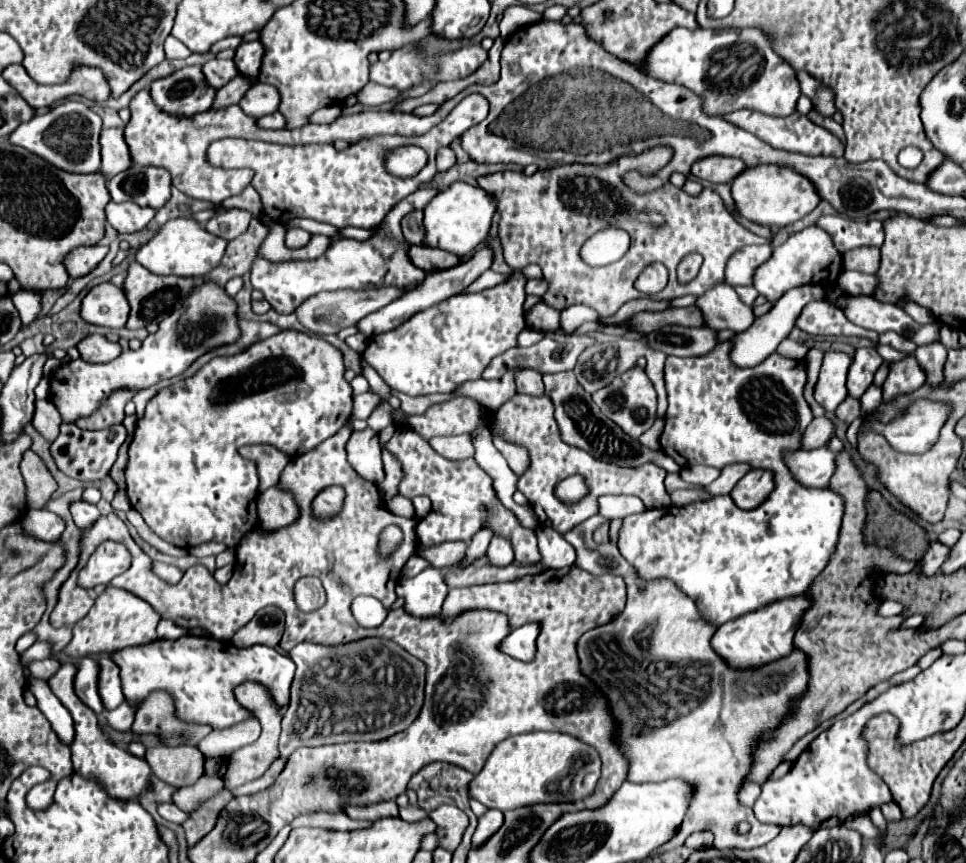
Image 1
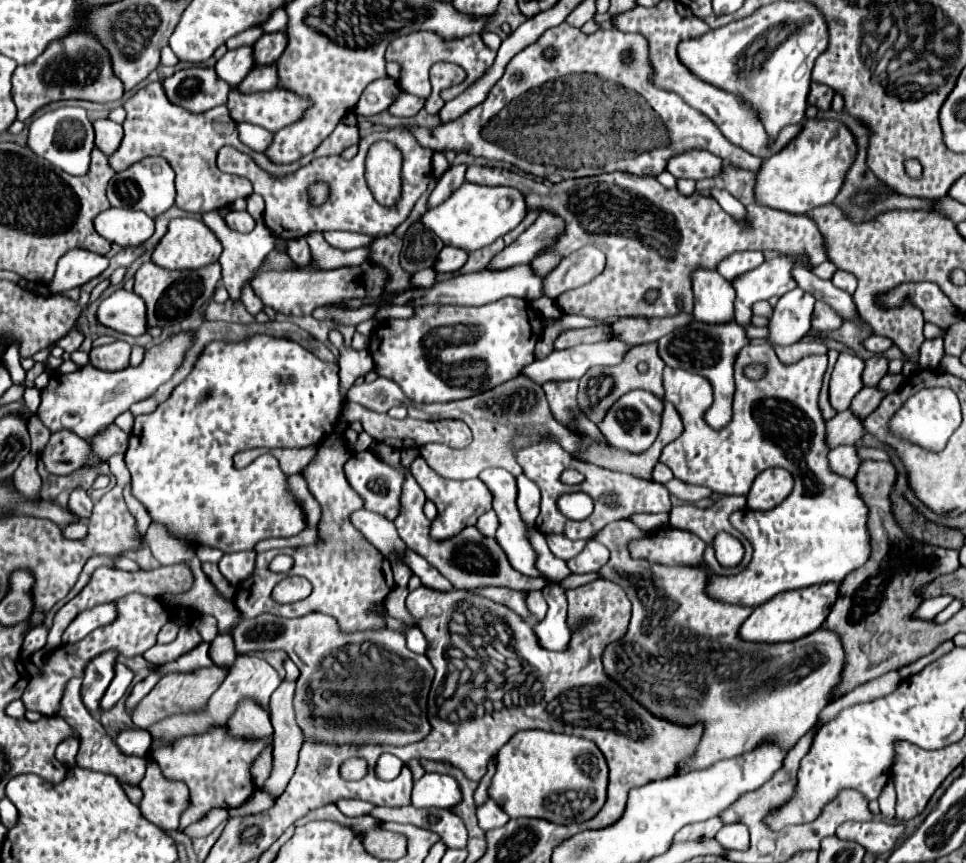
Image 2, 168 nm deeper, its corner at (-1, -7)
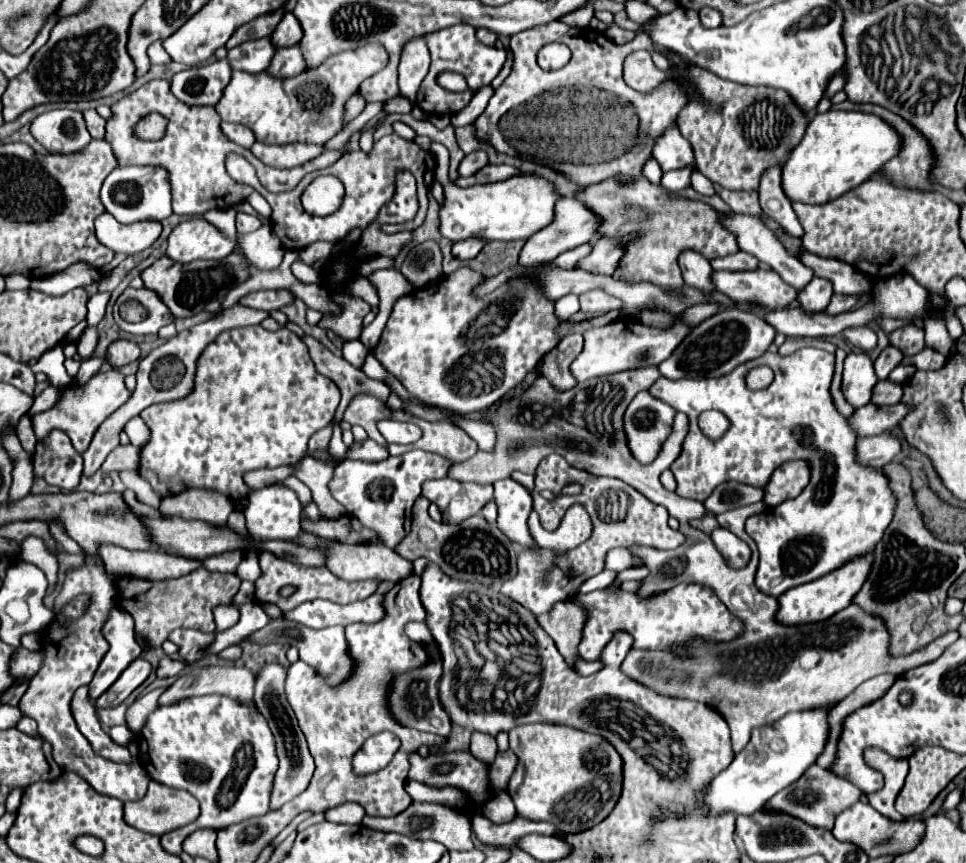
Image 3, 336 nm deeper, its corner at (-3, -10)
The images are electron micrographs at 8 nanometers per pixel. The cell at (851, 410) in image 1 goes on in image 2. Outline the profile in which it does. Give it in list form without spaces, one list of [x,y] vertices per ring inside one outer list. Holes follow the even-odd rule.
[[[864,387],[864,389],[852,399],[850,409],[852,409],[854,413],[858,413],[860,419],[864,419],[864,417],[868,417],[868,415],[880,405],[880,401],[882,401],[884,395],[886,395],[886,393],[878,391],[876,387]]]

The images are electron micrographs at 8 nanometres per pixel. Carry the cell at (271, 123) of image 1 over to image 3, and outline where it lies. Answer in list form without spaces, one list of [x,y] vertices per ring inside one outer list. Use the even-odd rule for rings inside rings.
[[[222,122],[222,128],[224,128],[224,132],[226,132],[226,136],[228,136],[230,140],[234,140],[236,144],[240,144],[240,146],[244,146],[244,148],[252,148],[252,144],[256,142],[256,134],[254,134],[250,128],[242,126],[242,124]]]

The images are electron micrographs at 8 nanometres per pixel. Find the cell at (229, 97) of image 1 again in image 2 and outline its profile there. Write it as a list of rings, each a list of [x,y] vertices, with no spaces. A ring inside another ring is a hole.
[[[256,65],[248,77],[238,85],[242,93],[254,93],[254,91],[266,91],[274,89],[278,85],[278,67],[272,65]]]

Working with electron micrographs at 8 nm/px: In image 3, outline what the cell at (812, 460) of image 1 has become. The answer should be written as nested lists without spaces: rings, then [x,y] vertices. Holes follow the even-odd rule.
[[[888,434],[858,440],[856,462],[870,468],[882,468],[900,454],[900,442]]]

